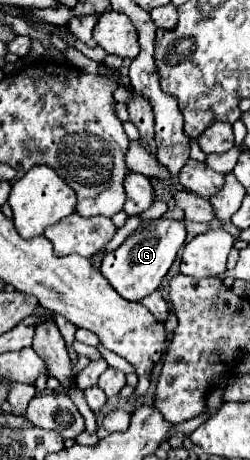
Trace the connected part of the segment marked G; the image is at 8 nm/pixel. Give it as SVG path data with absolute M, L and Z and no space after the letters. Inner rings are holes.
M157 219L155 223L147 225L141 233L129 235L123 245L103 257L101 263L101 273L103 277L111 283L111 287L127 301L141 301L149 293L159 289L161 279L167 275L169 267L173 265L177 251L185 243L185 223L183 221L173 221L173 219Z

